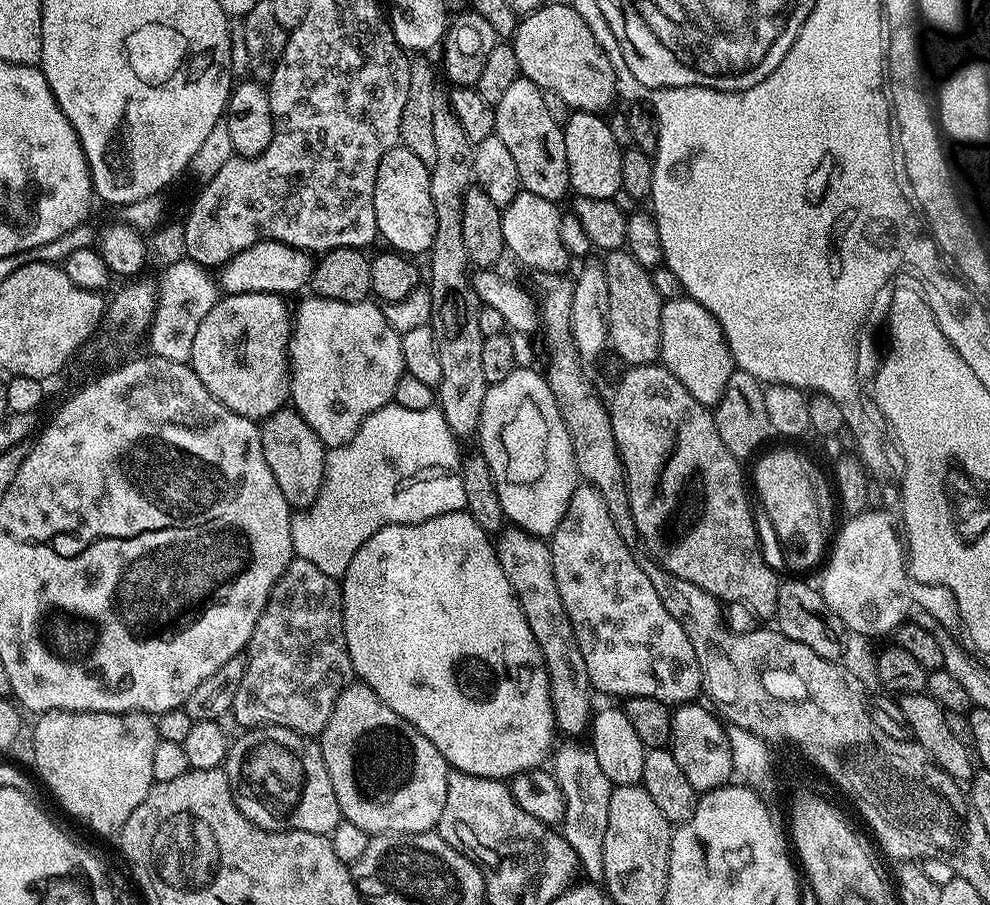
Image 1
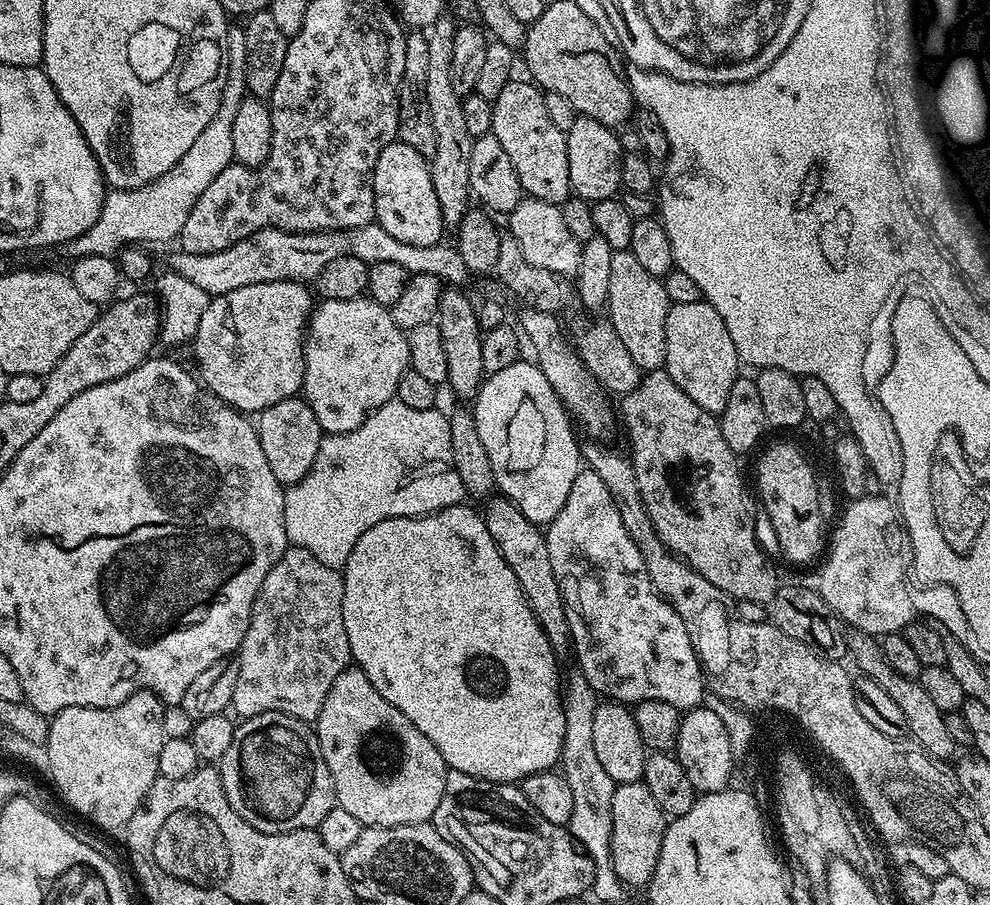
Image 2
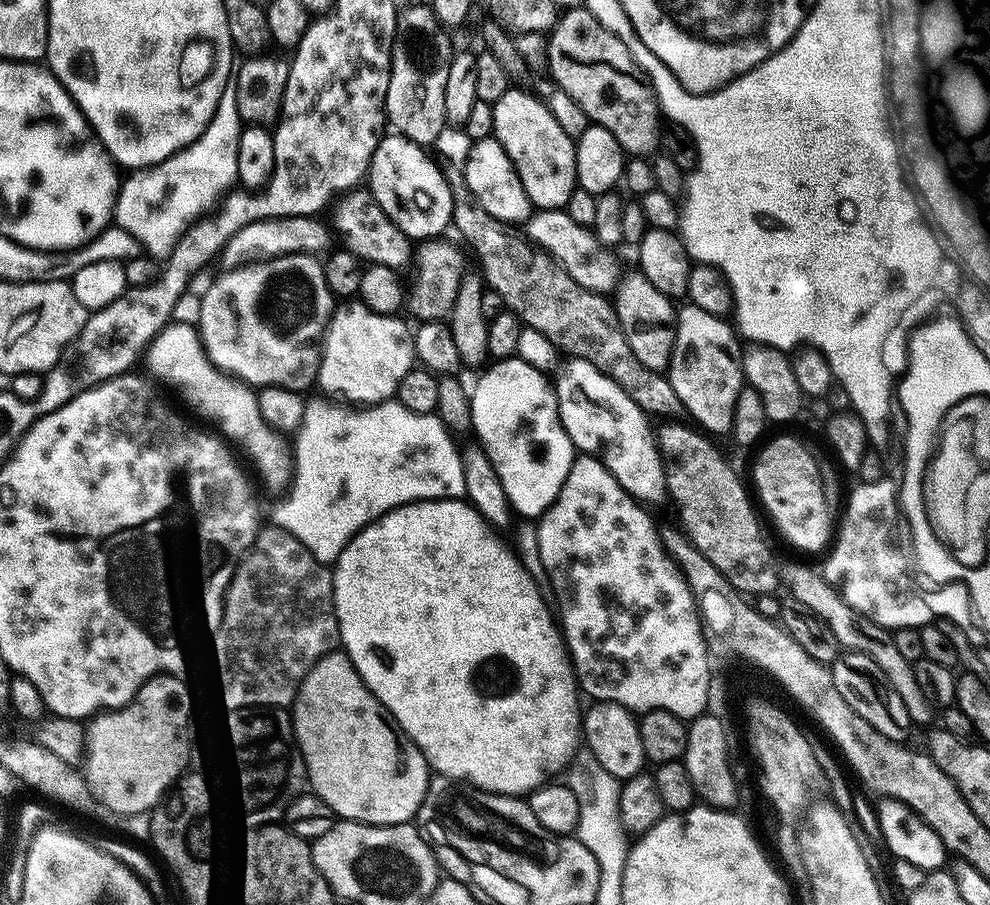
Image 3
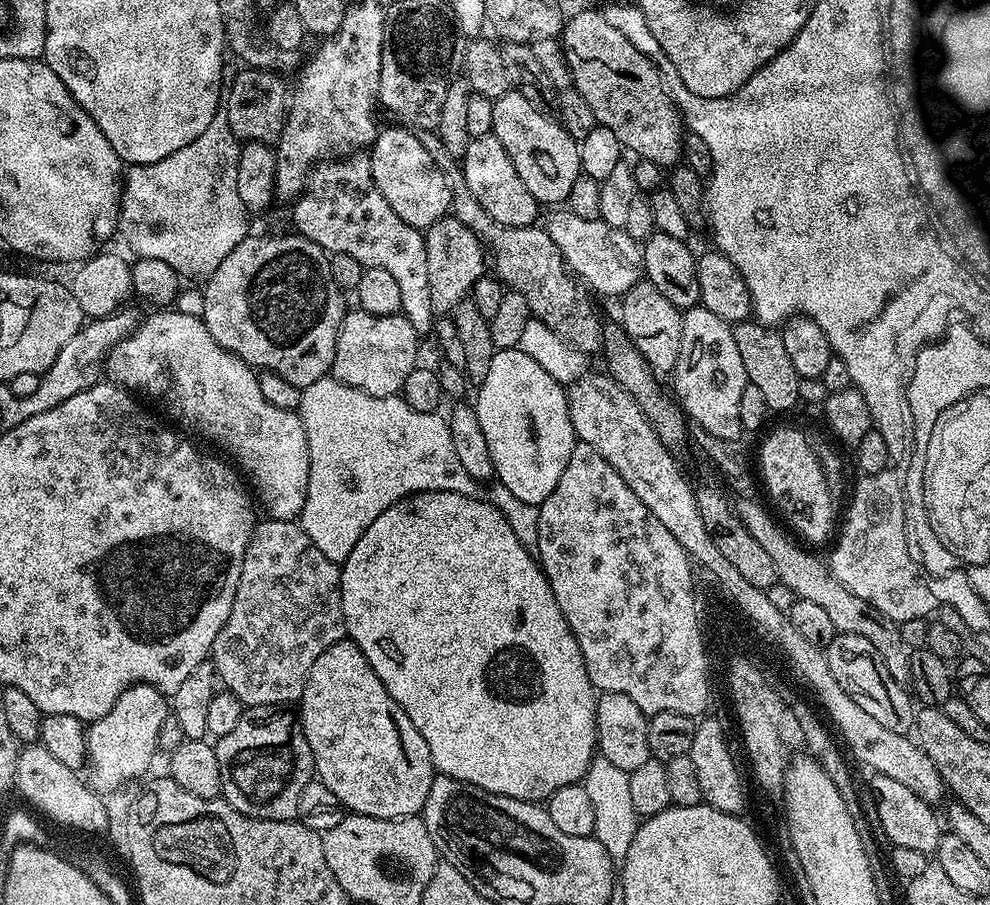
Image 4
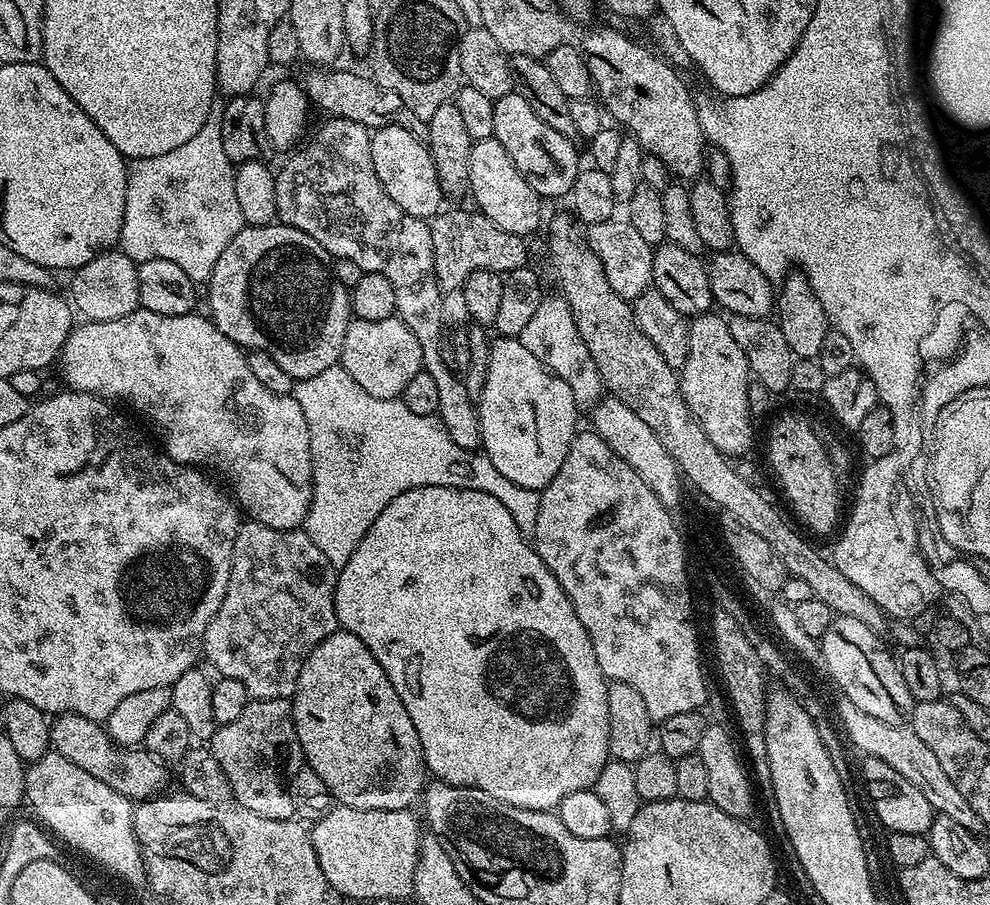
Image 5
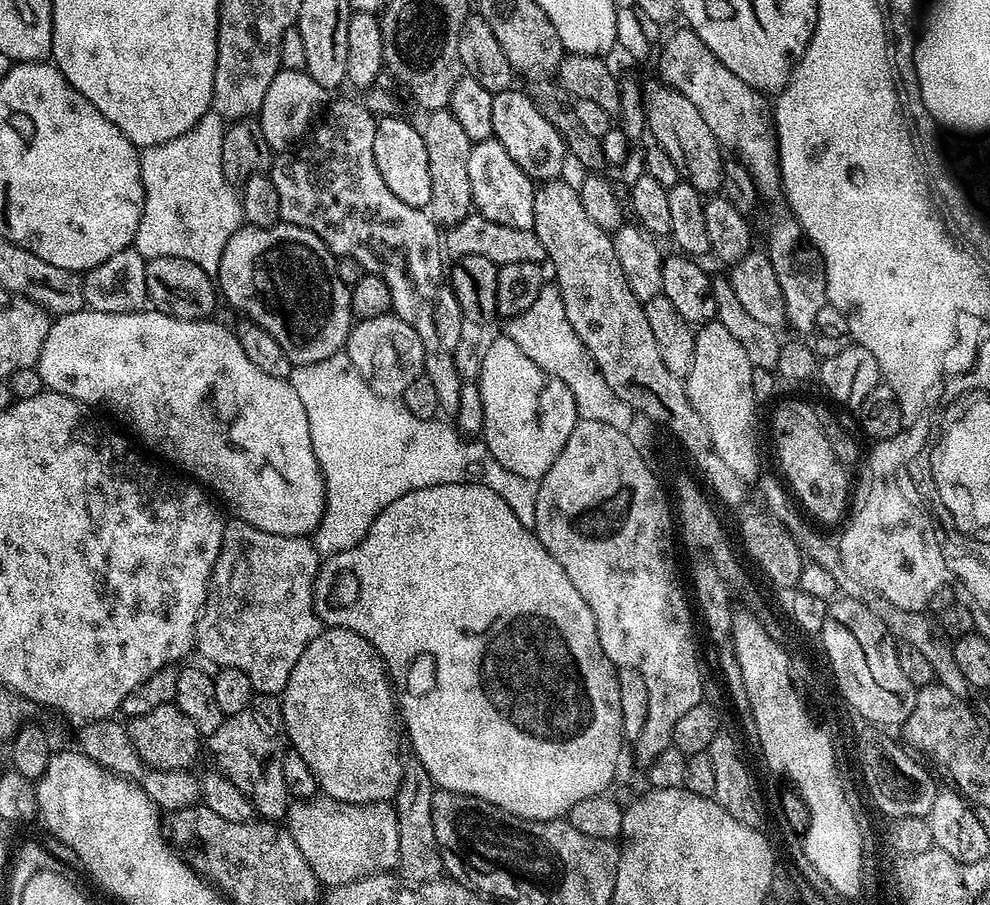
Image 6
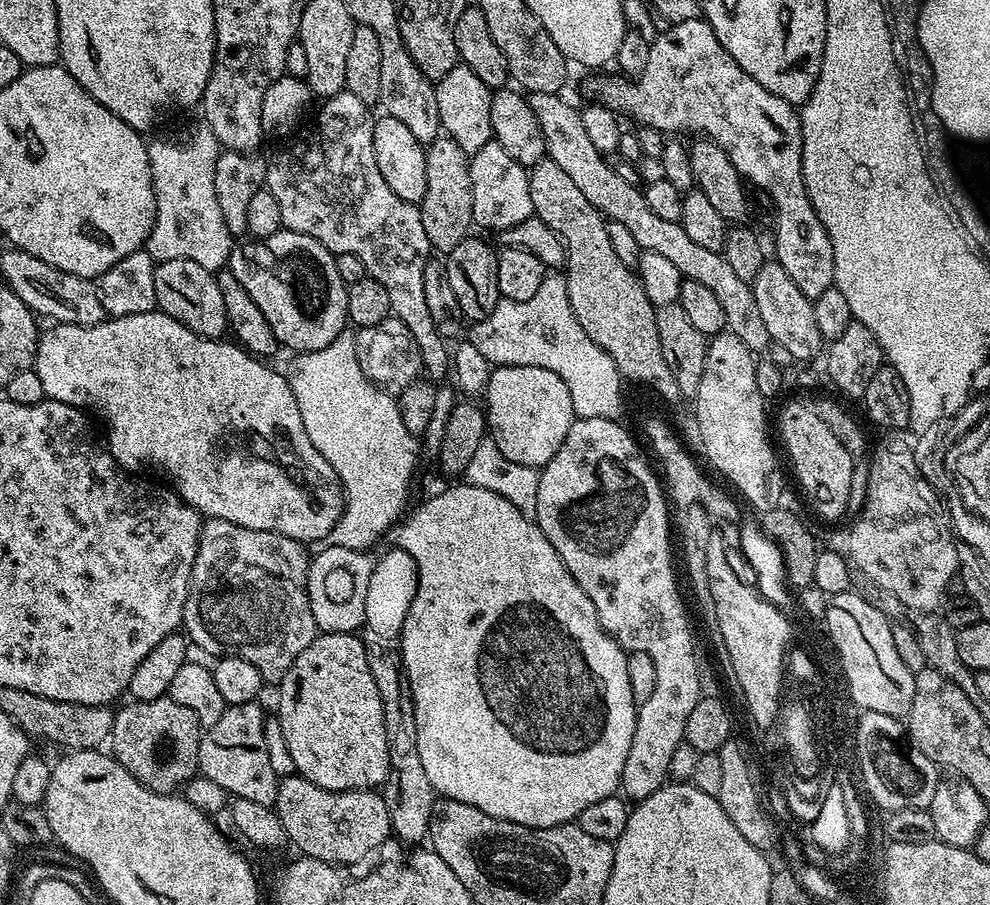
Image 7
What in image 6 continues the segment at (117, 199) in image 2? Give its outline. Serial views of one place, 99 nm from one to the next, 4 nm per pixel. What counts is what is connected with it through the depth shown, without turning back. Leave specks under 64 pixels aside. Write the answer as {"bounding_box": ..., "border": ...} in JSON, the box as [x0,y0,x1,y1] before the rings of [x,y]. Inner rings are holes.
{"bounding_box":[134,110,242,274],"border":[[[210,110],[186,134],[165,144],[143,149],[140,177],[144,183],[144,214],[136,232],[134,246],[145,258],[173,256],[186,258],[210,274],[220,271],[220,259],[226,242],[242,224],[242,204],[222,174],[222,138],[226,124],[219,112]]]}

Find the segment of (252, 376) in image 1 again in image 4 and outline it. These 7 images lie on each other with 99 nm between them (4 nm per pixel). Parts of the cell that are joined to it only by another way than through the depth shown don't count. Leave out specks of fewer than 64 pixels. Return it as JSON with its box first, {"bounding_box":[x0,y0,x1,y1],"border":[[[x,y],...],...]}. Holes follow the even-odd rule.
{"bounding_box":[202,234,346,390],"border":[[[249,234],[244,237],[242,242],[238,242],[238,246],[234,246],[234,250],[230,250],[230,254],[226,254],[226,258],[220,263],[218,270],[214,270],[214,274],[209,276],[203,285],[203,288],[205,288],[202,319],[204,325],[210,330],[214,342],[218,342],[218,346],[222,346],[228,352],[233,352],[239,360],[243,360],[245,364],[251,366],[253,369],[265,372],[277,372],[279,376],[286,378],[286,382],[290,382],[296,388],[303,390],[306,386],[318,382],[323,376],[329,375],[332,371],[336,343],[338,342],[338,334],[340,333],[340,323],[342,323],[346,315],[346,307],[344,308],[346,296],[345,293],[341,292],[340,287],[336,285],[334,278],[330,278],[329,253],[315,244],[313,240],[307,240],[306,237],[299,234],[291,235],[255,236],[255,234]],[[246,284],[248,284],[248,316],[244,316],[242,306],[236,306],[236,304],[242,304],[242,300],[244,300]]]}

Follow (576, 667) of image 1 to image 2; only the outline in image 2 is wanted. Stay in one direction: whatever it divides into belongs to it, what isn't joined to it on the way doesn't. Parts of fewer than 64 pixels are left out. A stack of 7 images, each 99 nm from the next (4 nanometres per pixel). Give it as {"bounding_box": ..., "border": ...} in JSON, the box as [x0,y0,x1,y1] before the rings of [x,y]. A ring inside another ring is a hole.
{"bounding_box":[482,494,572,658],"border":[[[503,494],[493,495],[483,505],[482,515],[486,530],[490,530],[490,538],[494,538],[502,558],[506,558],[506,566],[514,570],[514,578],[518,578],[518,586],[522,586],[522,594],[526,594],[526,602],[530,610],[534,610],[534,618],[538,618],[546,638],[550,638],[557,657],[564,658],[567,652],[569,655],[572,635],[566,622],[562,594],[558,590],[558,578],[554,578],[554,570],[550,567],[550,550],[546,550],[541,525],[530,522],[530,518],[526,518],[526,514],[522,514],[522,510],[518,510],[518,506]]]}

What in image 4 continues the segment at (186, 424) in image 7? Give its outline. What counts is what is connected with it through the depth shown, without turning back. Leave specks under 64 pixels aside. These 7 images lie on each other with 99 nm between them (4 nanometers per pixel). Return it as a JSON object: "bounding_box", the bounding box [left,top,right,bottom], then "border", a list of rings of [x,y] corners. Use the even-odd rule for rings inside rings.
{"bounding_box":[106,310,310,521],"border":[[[176,310],[153,311],[156,312],[153,314],[153,316],[148,316],[145,318],[145,320],[143,317],[143,319],[141,319],[139,323],[137,323],[134,331],[132,331],[132,333],[129,334],[129,336],[125,340],[120,340],[119,342],[117,342],[116,345],[112,347],[112,351],[108,353],[108,358],[106,361],[107,375],[109,372],[109,374],[112,375],[109,377],[111,377],[111,379],[115,381],[115,383],[129,390],[137,390],[136,388],[141,388],[142,391],[149,392],[149,394],[152,396],[157,396],[157,398],[160,399],[161,402],[164,403],[166,407],[168,408],[176,407],[177,410],[180,411],[181,418],[184,419],[185,422],[188,423],[189,426],[192,427],[194,431],[201,432],[201,434],[204,435],[206,439],[213,440],[213,442],[216,443],[218,447],[225,448],[225,450],[228,451],[229,454],[233,456],[233,458],[231,457],[231,459],[234,461],[235,467],[239,469],[239,471],[243,473],[245,477],[247,477],[246,475],[248,475],[249,478],[252,479],[253,485],[251,484],[251,487],[254,489],[254,492],[255,492],[254,487],[256,487],[256,492],[258,495],[260,495],[260,500],[262,503],[264,503],[265,510],[268,511],[265,513],[267,513],[267,515],[271,517],[271,519],[295,521],[297,517],[299,517],[300,512],[304,508],[304,503],[306,502],[306,494],[308,493],[308,475],[310,474],[310,454],[308,453],[308,443],[306,442],[306,430],[304,429],[304,423],[301,422],[299,415],[297,415],[295,411],[289,410],[287,408],[279,408],[278,406],[274,406],[270,402],[266,402],[266,398],[262,398],[262,390],[260,389],[260,387],[258,386],[258,382],[256,381],[257,373],[253,371],[253,369],[249,367],[249,365],[245,364],[243,360],[239,360],[238,357],[233,352],[228,352],[222,346],[218,346],[218,342],[214,342],[214,338],[210,334],[210,330],[207,328],[207,326],[204,325],[203,319],[201,319],[199,315],[191,316],[191,314],[188,312],[172,312],[172,311],[176,311]]]}

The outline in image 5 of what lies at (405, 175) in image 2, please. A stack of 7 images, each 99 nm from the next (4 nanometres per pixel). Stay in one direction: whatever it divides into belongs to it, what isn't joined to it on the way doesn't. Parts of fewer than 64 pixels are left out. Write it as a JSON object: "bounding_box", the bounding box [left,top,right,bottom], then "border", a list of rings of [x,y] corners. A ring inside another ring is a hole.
{"bounding_box":[370,124,442,220],"border":[[[394,124],[375,129],[370,142],[370,158],[374,162],[378,182],[382,182],[386,194],[390,194],[390,198],[394,198],[394,202],[398,202],[406,214],[419,220],[428,220],[441,211],[442,193],[428,145],[410,134],[409,129]]]}

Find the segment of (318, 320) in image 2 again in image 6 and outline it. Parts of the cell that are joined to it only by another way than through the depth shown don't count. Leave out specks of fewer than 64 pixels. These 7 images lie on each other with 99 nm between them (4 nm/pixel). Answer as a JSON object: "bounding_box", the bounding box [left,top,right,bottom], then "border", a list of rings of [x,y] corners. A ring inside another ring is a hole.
{"bounding_box":[346,314,424,397],"border":[[[394,314],[356,320],[348,332],[346,354],[360,371],[360,377],[380,396],[403,397],[406,386],[410,386],[414,378],[424,375],[422,338]]]}

